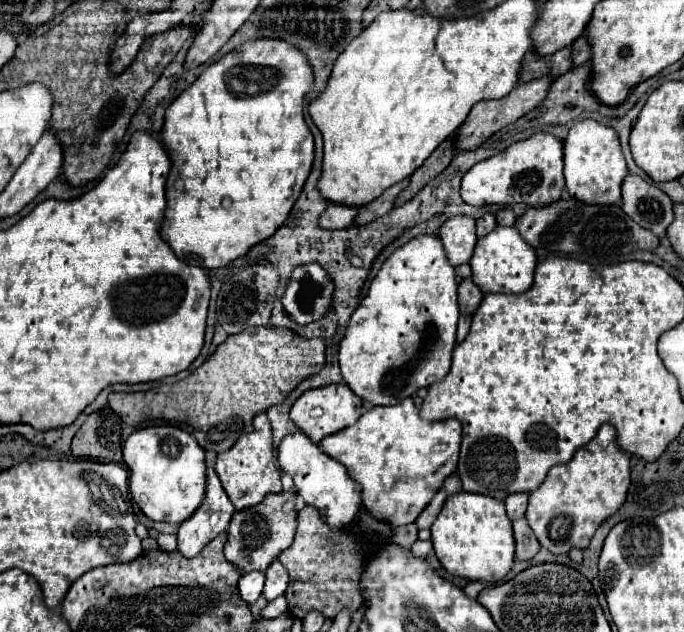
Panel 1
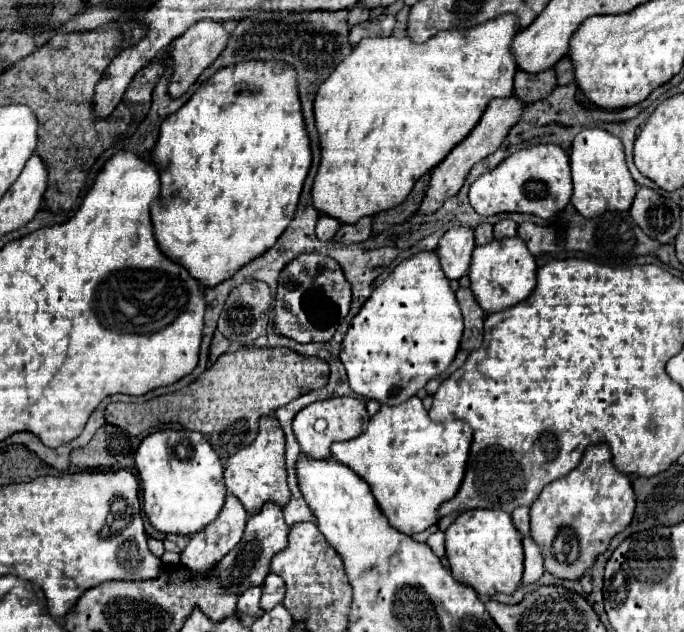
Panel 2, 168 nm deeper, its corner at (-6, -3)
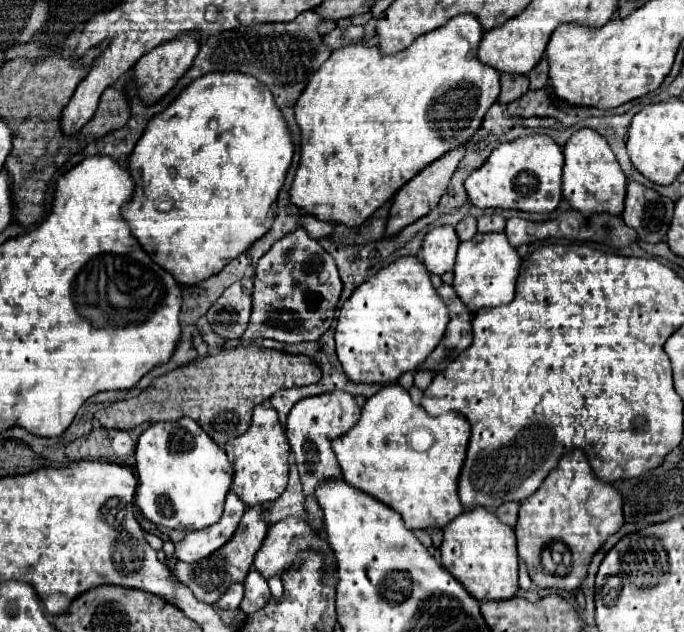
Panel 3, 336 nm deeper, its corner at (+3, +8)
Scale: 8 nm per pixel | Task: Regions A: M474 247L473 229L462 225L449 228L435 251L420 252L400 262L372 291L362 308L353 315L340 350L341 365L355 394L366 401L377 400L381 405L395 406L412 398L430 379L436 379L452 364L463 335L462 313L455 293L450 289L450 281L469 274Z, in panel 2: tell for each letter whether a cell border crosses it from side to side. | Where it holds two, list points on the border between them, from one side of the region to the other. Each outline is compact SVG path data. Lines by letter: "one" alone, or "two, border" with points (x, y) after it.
A: two, border (435, 251), (441, 270), (449, 281)

